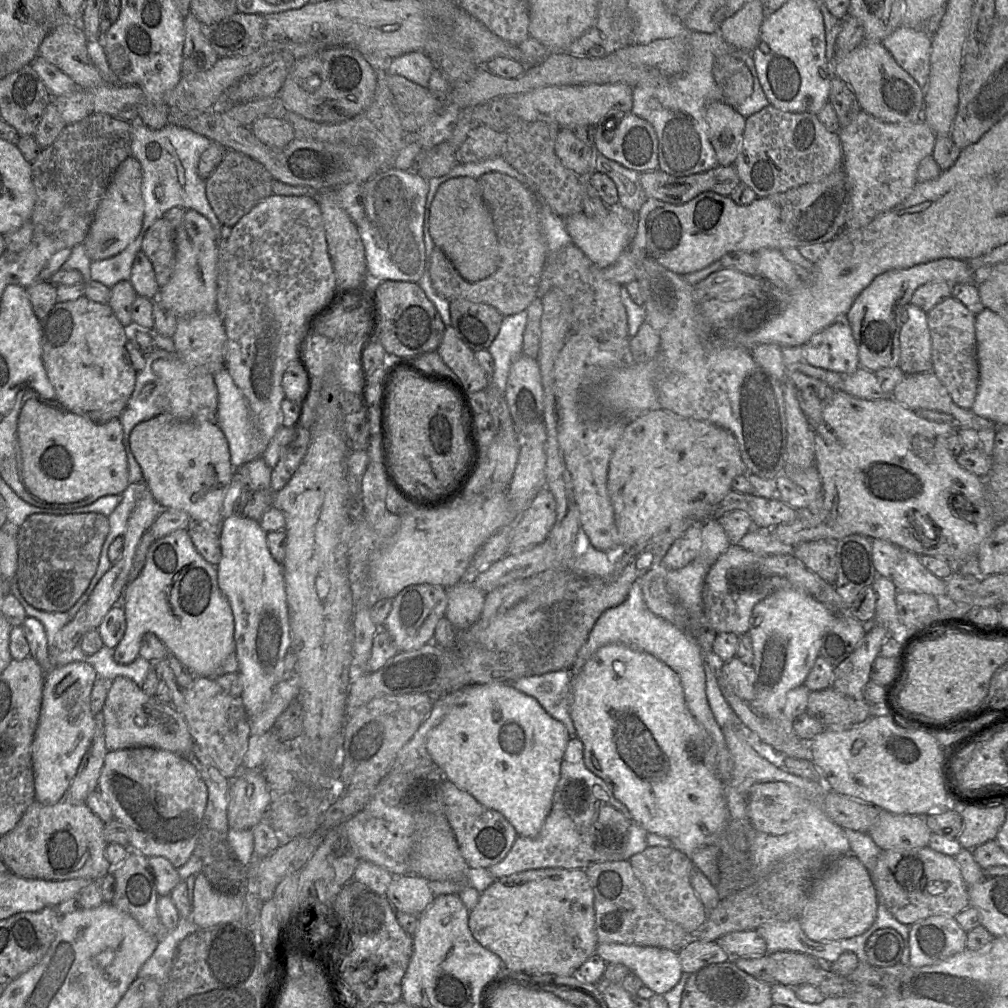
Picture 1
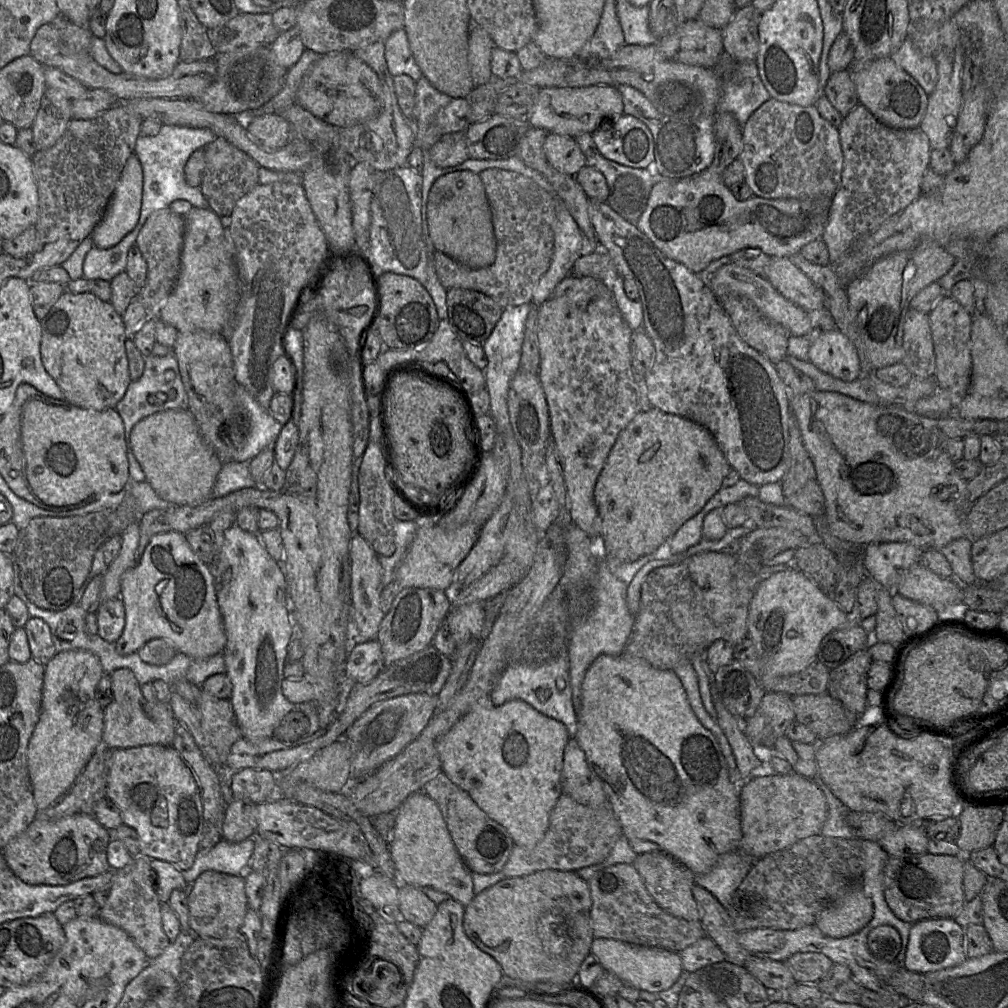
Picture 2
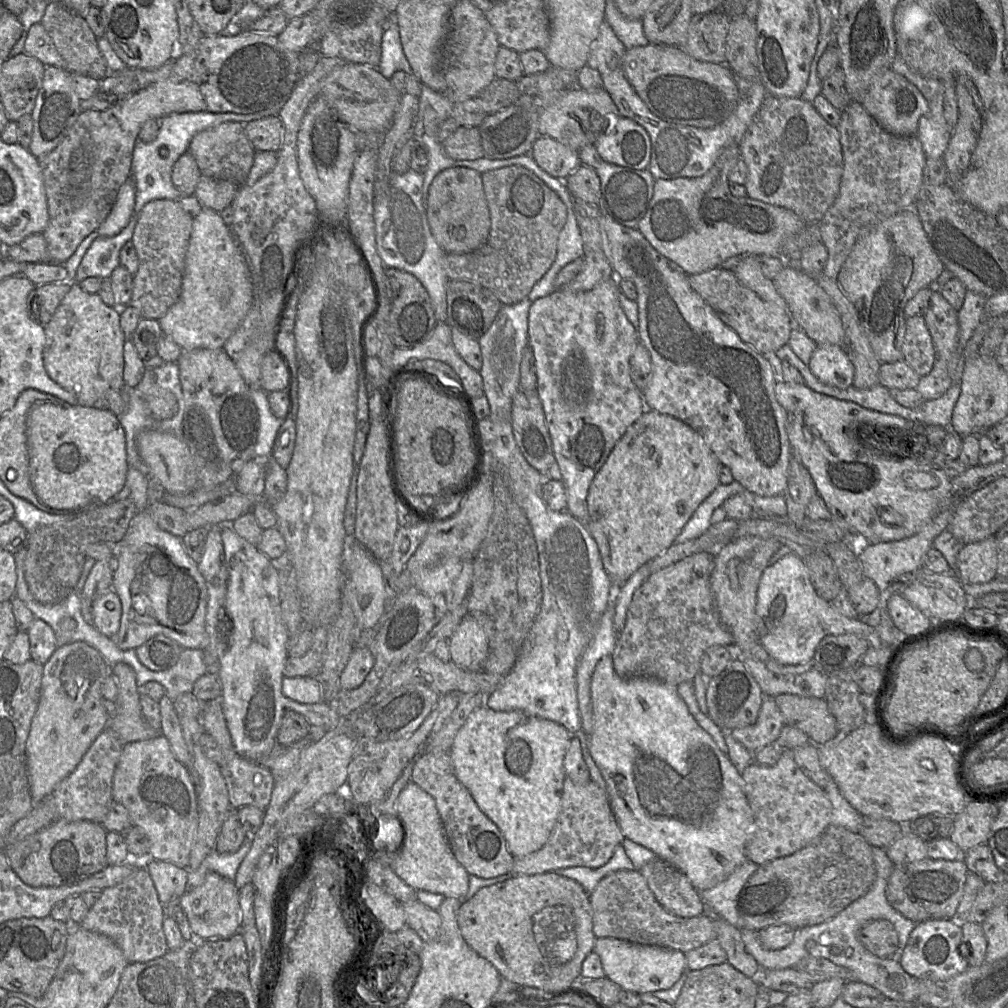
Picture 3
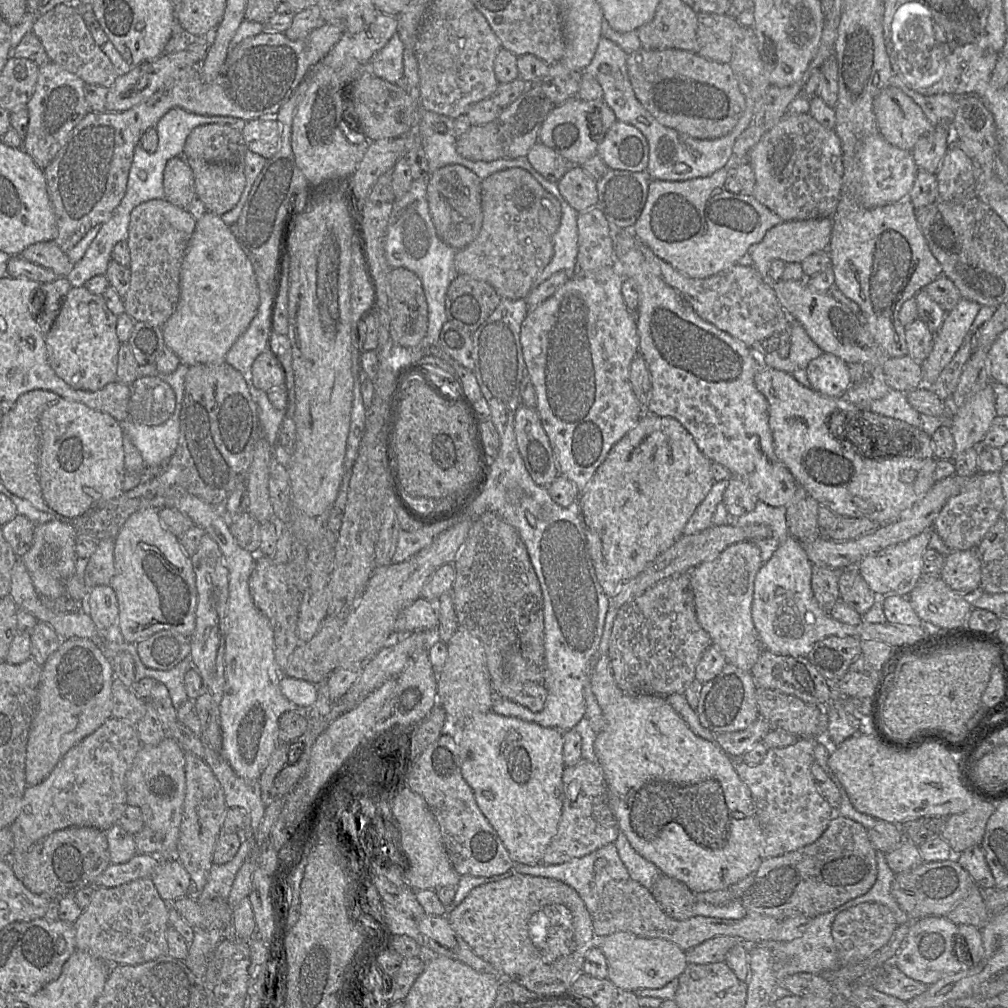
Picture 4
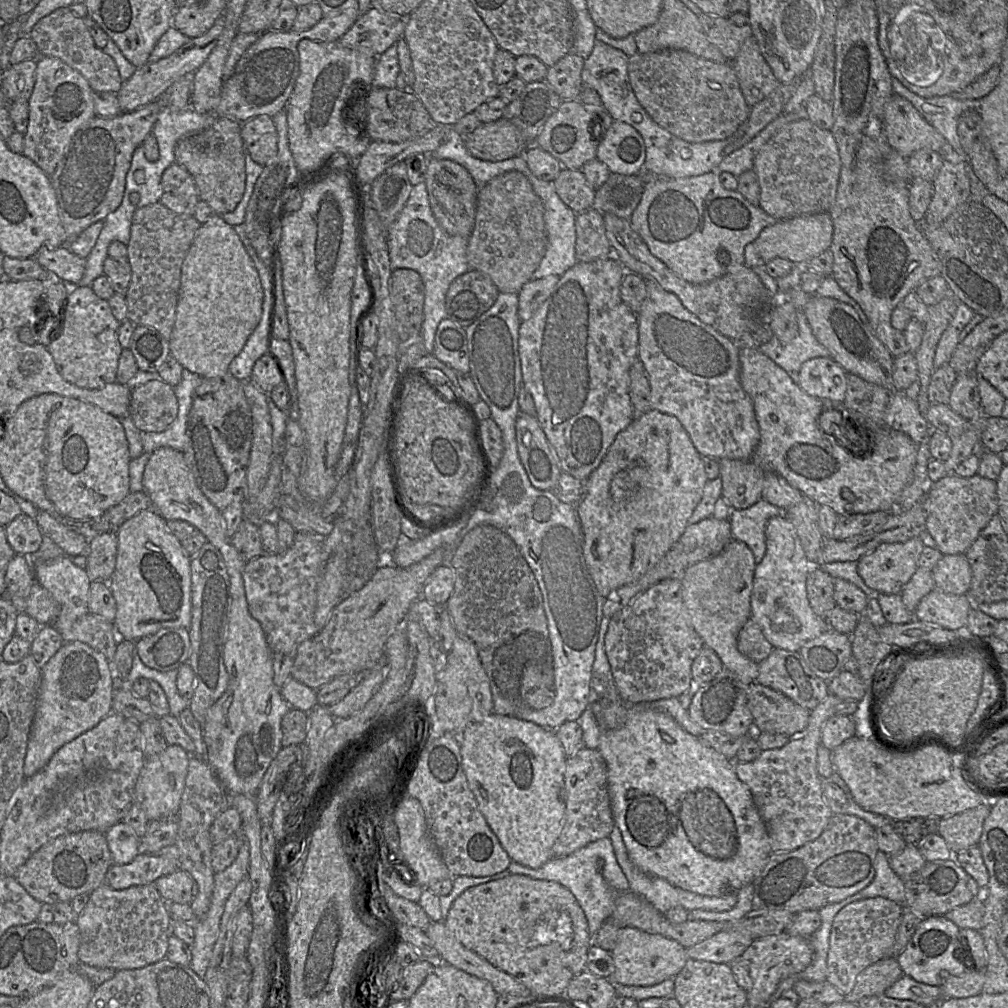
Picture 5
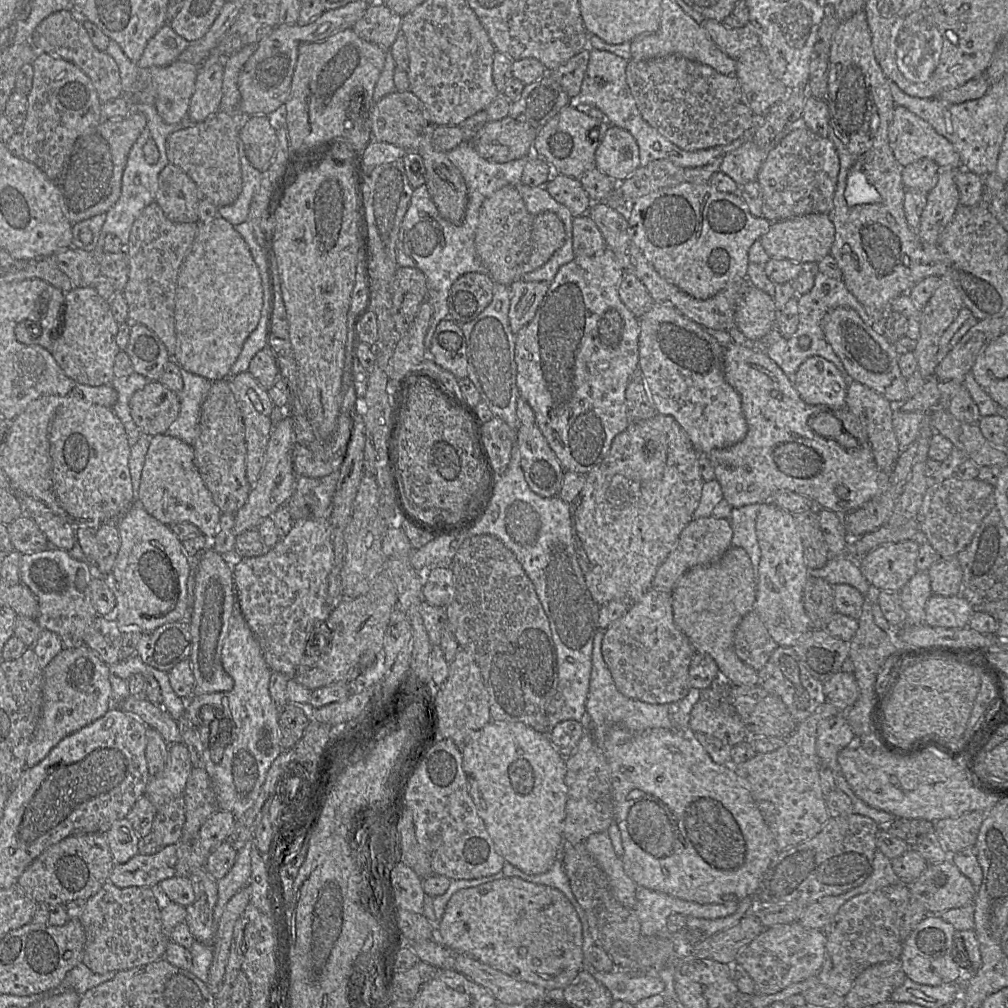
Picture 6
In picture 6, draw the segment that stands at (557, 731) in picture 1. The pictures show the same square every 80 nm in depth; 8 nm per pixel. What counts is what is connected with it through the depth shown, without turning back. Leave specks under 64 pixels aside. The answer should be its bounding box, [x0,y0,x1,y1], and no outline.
[462,721,566,875]

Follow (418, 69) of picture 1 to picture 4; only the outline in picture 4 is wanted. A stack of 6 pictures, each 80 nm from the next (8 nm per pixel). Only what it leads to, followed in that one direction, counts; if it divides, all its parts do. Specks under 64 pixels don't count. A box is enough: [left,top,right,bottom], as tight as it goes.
[369,33,404,84]

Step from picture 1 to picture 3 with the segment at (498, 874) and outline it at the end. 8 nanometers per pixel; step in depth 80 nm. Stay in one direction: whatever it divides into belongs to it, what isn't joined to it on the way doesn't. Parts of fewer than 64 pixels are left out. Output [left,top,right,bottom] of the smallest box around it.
[512,777,624,875]

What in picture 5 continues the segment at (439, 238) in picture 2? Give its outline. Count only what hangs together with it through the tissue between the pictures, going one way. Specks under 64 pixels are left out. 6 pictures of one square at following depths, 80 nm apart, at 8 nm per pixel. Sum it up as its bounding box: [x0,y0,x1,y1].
[425,157,478,237]

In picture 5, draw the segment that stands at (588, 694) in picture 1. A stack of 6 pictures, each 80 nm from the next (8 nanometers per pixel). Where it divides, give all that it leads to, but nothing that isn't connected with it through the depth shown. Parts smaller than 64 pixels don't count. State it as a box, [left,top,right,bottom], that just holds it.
[598,706,771,897]

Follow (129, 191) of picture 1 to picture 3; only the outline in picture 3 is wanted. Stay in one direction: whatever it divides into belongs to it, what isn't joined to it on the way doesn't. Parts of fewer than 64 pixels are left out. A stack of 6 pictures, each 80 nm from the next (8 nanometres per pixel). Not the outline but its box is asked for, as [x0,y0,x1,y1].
[98,176,135,236]

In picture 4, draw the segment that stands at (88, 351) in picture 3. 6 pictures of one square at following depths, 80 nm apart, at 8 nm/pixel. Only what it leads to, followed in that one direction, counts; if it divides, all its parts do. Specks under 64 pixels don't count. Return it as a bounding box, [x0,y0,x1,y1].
[45,286,121,392]

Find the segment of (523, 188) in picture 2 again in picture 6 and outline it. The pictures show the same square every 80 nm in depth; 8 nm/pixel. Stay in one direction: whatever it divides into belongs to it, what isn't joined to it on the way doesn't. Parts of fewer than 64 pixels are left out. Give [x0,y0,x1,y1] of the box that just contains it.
[475,186,534,286]

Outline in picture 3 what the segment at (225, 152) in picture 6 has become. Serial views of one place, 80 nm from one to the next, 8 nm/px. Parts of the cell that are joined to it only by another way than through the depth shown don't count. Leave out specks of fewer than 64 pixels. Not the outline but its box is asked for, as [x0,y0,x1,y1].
[195,175,239,213]

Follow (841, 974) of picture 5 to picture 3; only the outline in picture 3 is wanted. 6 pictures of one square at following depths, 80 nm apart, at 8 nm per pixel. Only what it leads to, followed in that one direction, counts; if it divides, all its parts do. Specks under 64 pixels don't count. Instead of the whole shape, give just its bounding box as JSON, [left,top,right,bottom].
[858,919,898,958]

